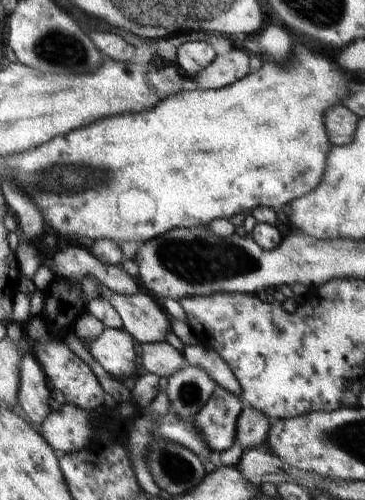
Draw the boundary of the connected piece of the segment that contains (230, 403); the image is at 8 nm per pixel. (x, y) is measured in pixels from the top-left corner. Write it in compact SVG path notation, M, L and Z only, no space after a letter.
M217 386L207 403L193 417L200 439L211 452L221 453L236 443L236 419L243 405L241 396L231 395Z

